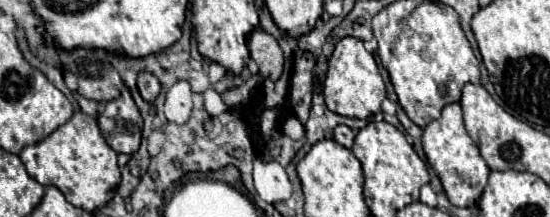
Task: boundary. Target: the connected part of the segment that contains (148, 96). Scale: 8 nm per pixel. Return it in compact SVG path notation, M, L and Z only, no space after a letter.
M141 71L139 77L137 77L137 87L139 87L141 97L143 97L145 101L149 101L149 103L155 101L155 97L157 97L157 93L159 93L159 89L161 89L159 81L157 81L151 73L143 73L143 71Z

